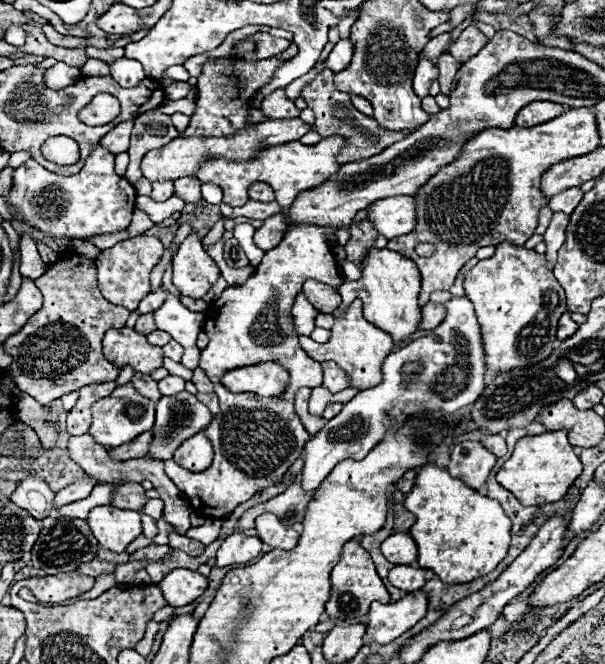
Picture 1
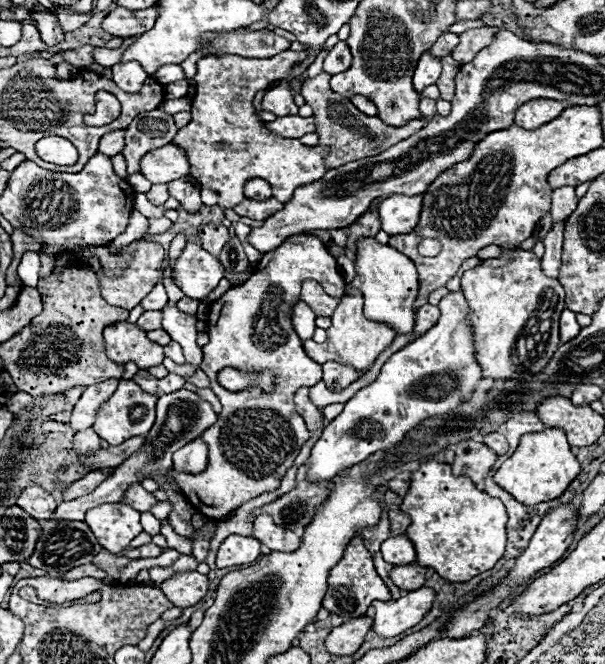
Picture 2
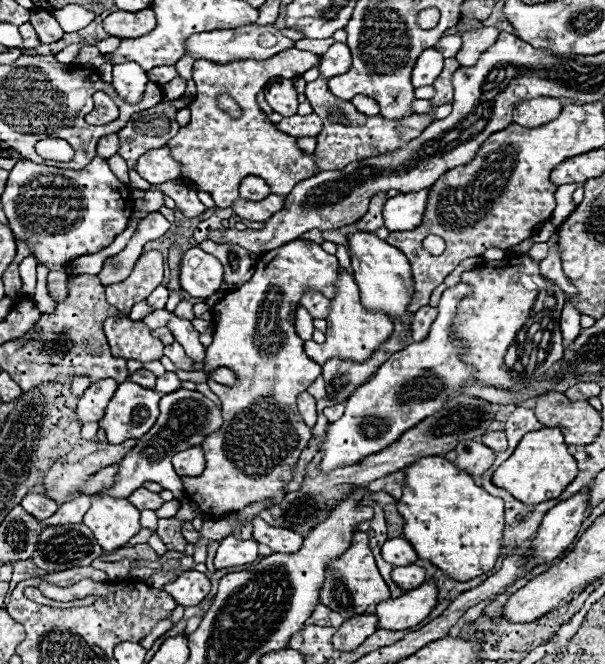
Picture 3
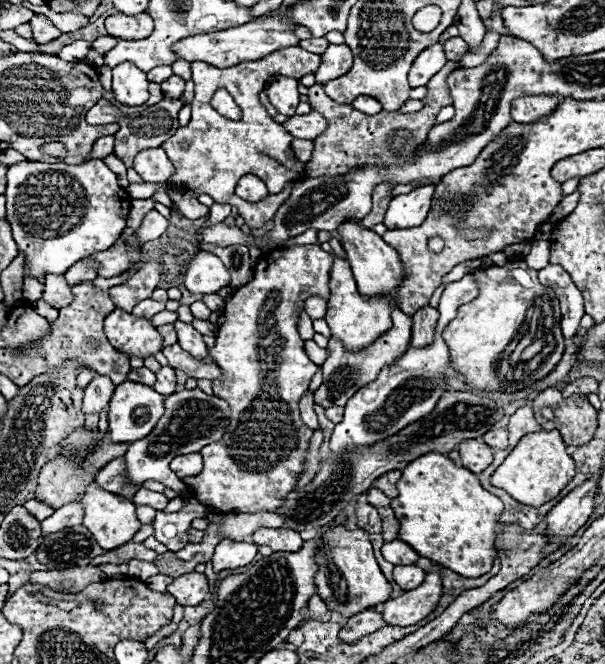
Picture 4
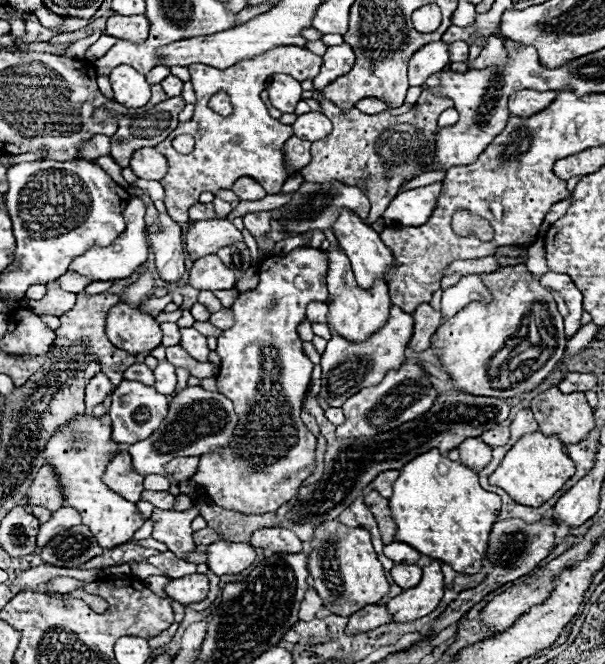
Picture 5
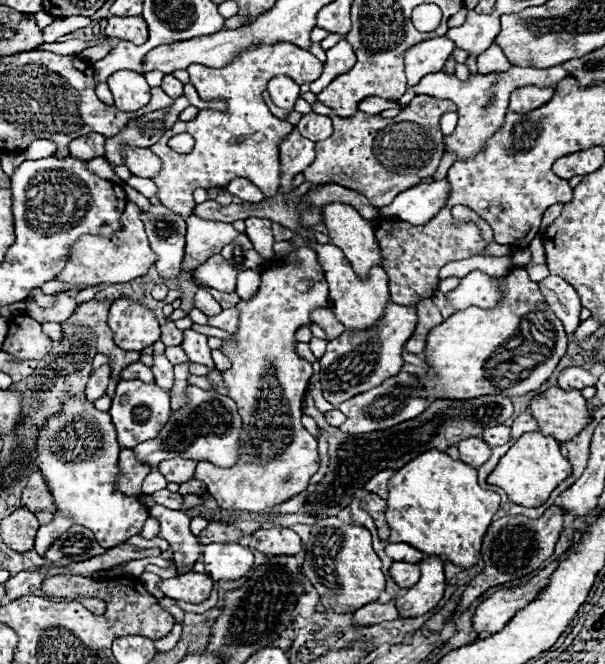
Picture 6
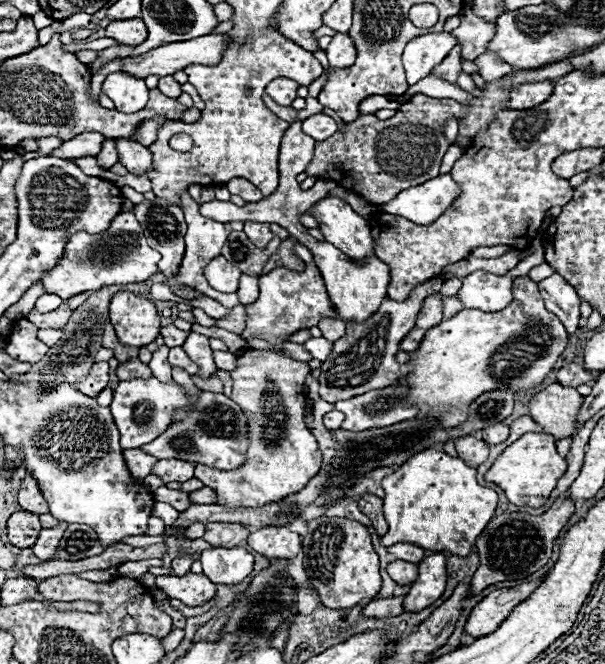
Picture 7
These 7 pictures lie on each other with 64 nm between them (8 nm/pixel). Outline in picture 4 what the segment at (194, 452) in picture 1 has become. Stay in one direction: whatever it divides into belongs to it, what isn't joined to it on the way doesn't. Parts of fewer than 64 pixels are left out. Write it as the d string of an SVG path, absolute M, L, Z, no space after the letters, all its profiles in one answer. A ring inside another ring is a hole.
M184 454L184 456L178 456L178 458L174 458L170 462L170 470L178 478L200 474L200 470L202 470L202 456L200 454Z

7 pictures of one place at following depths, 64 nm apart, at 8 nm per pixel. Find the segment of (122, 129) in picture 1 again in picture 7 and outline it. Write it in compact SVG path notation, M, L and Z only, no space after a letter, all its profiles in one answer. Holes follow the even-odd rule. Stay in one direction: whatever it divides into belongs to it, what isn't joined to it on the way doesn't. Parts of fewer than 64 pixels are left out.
M78 134L76 138L64 142L60 148L52 150L50 156L60 156L60 158L82 158L82 156L94 156L98 154L102 142L106 138L102 134Z

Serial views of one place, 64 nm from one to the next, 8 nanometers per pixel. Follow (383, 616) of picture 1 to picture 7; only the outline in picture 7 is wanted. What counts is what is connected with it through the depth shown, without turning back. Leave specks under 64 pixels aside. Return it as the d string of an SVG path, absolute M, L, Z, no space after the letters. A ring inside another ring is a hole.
M442 552L428 554L418 564L418 578L410 584L404 598L406 612L418 612L434 604L446 586L446 556Z

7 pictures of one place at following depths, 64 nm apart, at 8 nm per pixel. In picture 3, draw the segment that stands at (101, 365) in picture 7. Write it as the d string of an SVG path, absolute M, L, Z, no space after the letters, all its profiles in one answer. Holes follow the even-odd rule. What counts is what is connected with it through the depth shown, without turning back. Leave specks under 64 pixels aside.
M104 378L104 380L98 380L98 382L90 384L90 388L82 394L82 398L78 402L78 410L76 410L82 424L102 418L116 386L118 384L112 378Z

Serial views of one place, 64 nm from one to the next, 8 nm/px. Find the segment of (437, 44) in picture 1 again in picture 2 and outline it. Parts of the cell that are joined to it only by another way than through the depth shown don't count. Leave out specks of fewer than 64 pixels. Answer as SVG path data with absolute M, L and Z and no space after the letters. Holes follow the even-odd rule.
M446 32L446 34L442 34L436 42L434 42L434 46L432 46L432 54L434 56L448 56L448 54L452 54L452 50L458 46L458 34L452 34L452 32Z

